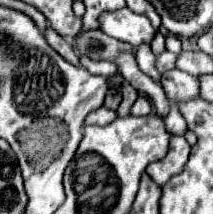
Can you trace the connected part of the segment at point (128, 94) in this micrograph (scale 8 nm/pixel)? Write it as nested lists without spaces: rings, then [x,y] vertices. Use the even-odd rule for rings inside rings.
[[[109,77],[109,87],[115,87],[119,93],[121,93],[121,105],[117,107],[117,117],[127,117],[129,111],[131,111],[131,105],[135,103],[137,99],[137,91],[123,79],[123,77]]]

